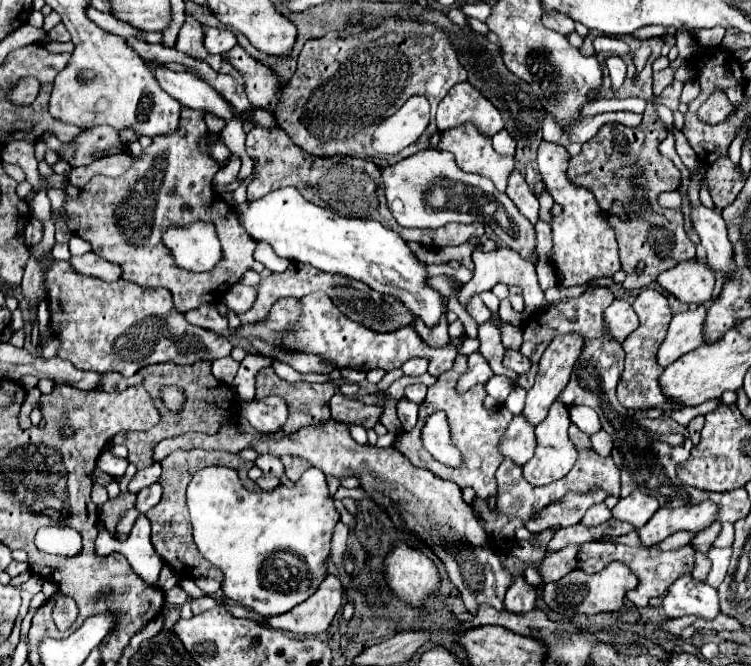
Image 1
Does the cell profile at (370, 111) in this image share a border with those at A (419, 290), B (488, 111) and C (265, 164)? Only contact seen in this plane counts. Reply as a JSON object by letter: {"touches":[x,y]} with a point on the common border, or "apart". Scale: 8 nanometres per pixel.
{"A":"apart","B":{"touches":[449,90]},"C":{"touches":[316,155]}}

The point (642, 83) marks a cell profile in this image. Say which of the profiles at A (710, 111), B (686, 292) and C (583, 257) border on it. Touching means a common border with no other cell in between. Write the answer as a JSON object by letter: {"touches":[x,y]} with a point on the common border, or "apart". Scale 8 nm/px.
{"A":"apart","B":{"touches":[673,266]},"C":{"touches":[582,187]}}

